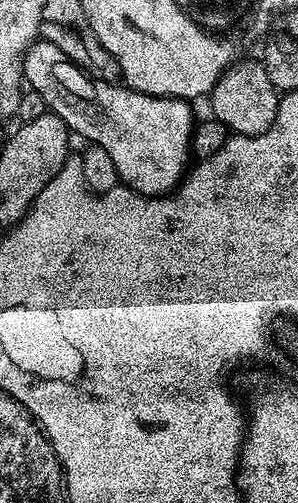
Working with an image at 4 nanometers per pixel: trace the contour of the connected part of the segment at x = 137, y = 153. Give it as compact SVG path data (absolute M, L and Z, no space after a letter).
M37 40L24 54L25 83L34 92L38 92L42 100L46 100L49 111L64 121L73 135L81 134L85 143L102 148L108 153L110 160L114 160L114 168L118 168L118 176L123 185L137 190L139 194L171 194L180 185L190 166L188 158L190 159L194 129L193 103L183 98L162 98L128 92L125 93L124 110L119 110L114 99L100 98L101 87L84 74L86 73L80 66L70 61L66 53L52 43Z

